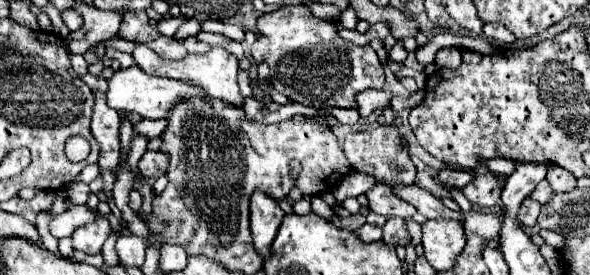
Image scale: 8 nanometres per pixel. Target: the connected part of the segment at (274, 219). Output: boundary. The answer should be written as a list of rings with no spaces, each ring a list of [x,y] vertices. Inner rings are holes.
[[[254,192],[250,198],[250,232],[256,250],[266,256],[270,252],[270,244],[282,224],[284,210],[278,206],[274,198],[264,192]]]

